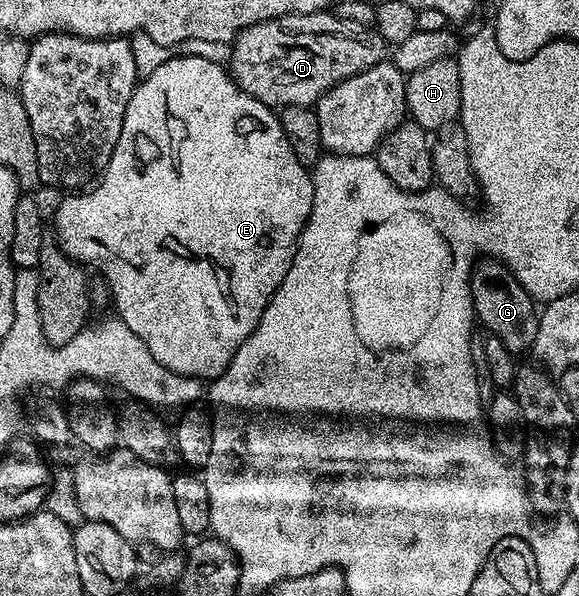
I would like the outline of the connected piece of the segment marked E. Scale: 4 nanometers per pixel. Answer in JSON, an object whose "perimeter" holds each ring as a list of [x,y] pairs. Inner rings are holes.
{"perimeter":[[[179,55],[170,61],[166,61],[166,65],[158,65],[158,69],[154,69],[154,73],[143,76],[137,82],[136,91],[130,97],[130,105],[126,105],[126,117],[122,121],[122,133],[118,137],[118,145],[114,145],[114,153],[104,167],[99,179],[100,184],[89,195],[82,195],[84,193],[68,193],[64,195],[65,199],[61,201],[60,208],[56,211],[57,242],[64,245],[67,244],[66,241],[80,241],[92,248],[92,263],[104,274],[104,279],[108,282],[109,289],[112,290],[112,299],[116,302],[115,314],[144,342],[146,349],[150,349],[150,353],[154,353],[154,358],[157,361],[162,361],[162,365],[166,365],[166,369],[170,369],[179,375],[185,375],[191,379],[199,379],[201,381],[213,381],[223,374],[242,343],[254,333],[254,329],[258,325],[258,321],[262,317],[270,297],[278,289],[278,285],[282,285],[282,277],[286,277],[286,273],[294,261],[294,253],[300,243],[300,234],[304,232],[304,226],[308,223],[310,209],[314,201],[314,185],[312,184],[309,168],[302,166],[298,161],[298,157],[294,157],[294,149],[290,149],[290,141],[286,141],[286,133],[282,129],[277,112],[273,108],[268,107],[254,97],[250,97],[250,93],[243,91],[221,64],[214,61],[206,61],[206,57]]]}

